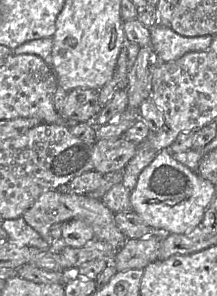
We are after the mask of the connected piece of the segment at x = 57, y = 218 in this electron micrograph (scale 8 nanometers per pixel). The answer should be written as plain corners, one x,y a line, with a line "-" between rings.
59,190
45,192
24,212
22,218
28,225
35,229
49,245
54,241
50,233
51,227
56,223
65,223
73,219
88,223
92,227
96,239
110,244
116,250
121,249
127,241
126,236
116,225
114,213
108,209
101,200
93,198
88,194
75,194

